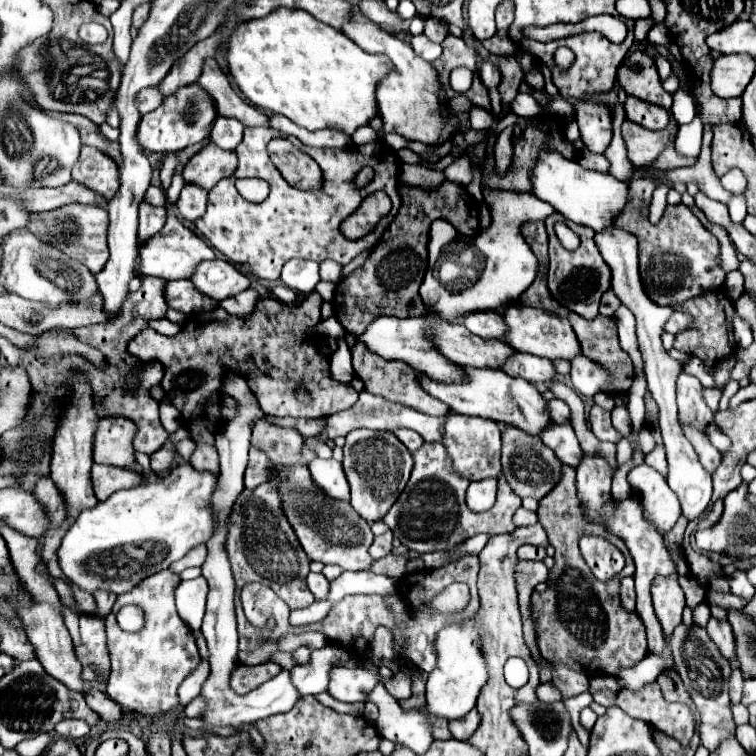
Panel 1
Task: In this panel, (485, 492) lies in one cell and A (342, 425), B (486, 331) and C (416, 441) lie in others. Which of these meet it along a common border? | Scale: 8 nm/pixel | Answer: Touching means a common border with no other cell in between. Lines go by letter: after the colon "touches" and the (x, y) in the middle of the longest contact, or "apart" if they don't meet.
A: apart
B: apart
C: apart

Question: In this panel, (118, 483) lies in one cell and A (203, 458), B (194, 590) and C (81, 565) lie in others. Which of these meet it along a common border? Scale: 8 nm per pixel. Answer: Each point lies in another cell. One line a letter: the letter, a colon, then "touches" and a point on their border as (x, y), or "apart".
A: apart
B: apart
C: touches (122, 488)

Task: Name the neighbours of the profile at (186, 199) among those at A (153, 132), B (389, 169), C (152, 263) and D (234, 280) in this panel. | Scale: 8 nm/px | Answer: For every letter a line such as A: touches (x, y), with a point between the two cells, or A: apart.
A: apart
B: touches (205, 210)
C: touches (177, 215)
D: apart

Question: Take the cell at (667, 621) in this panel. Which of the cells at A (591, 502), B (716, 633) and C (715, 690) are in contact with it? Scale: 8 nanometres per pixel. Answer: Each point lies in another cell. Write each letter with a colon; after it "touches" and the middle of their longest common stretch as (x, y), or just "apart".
A: touches (652, 605)
B: apart
C: touches (673, 630)

